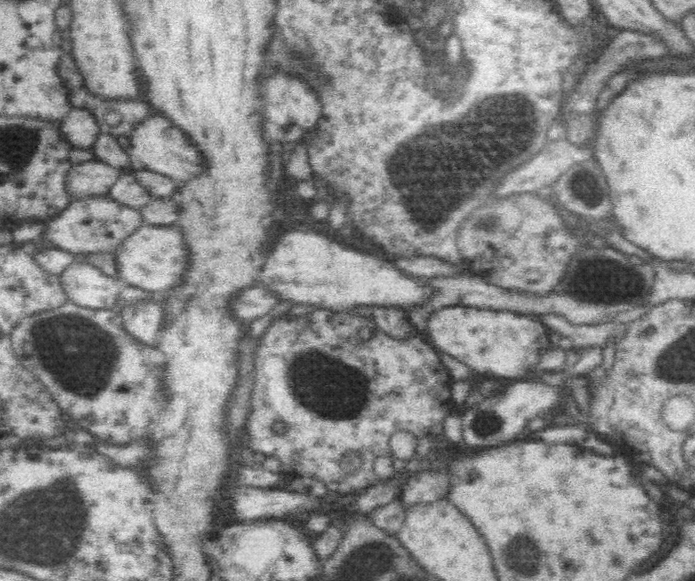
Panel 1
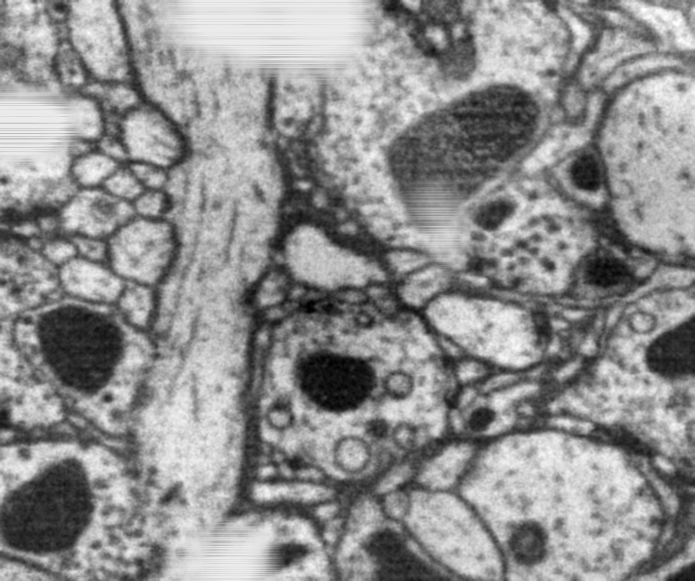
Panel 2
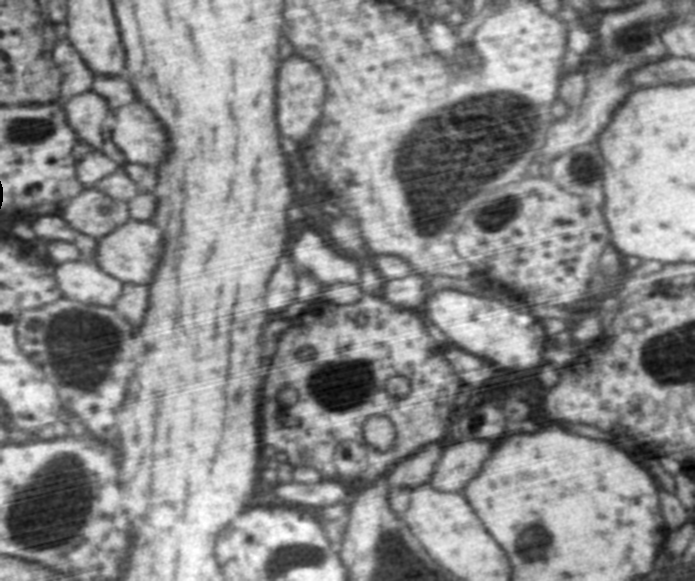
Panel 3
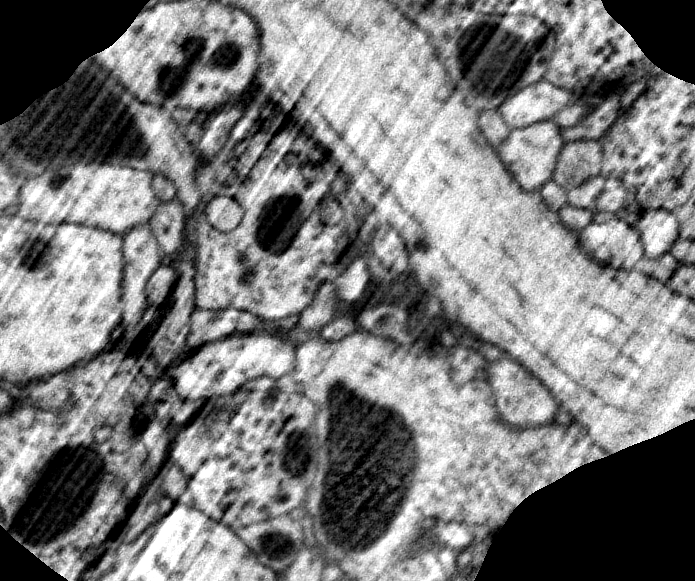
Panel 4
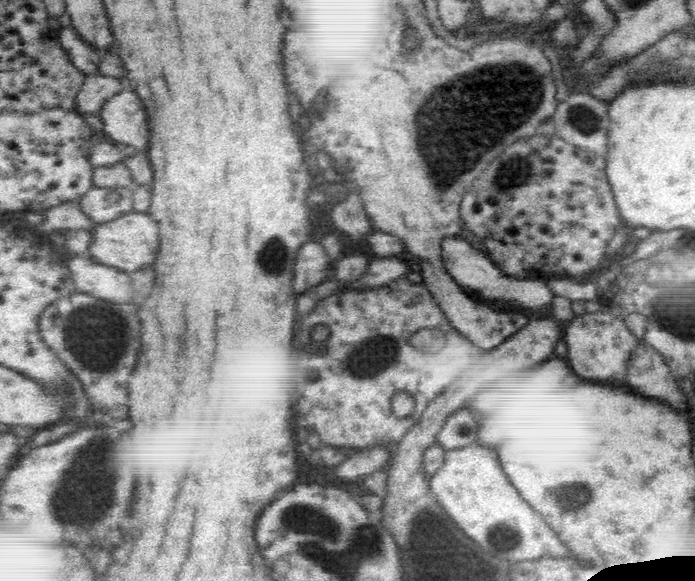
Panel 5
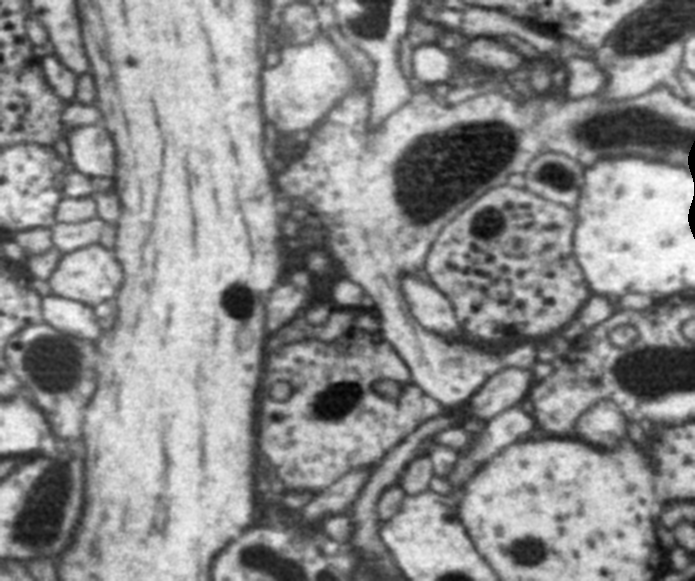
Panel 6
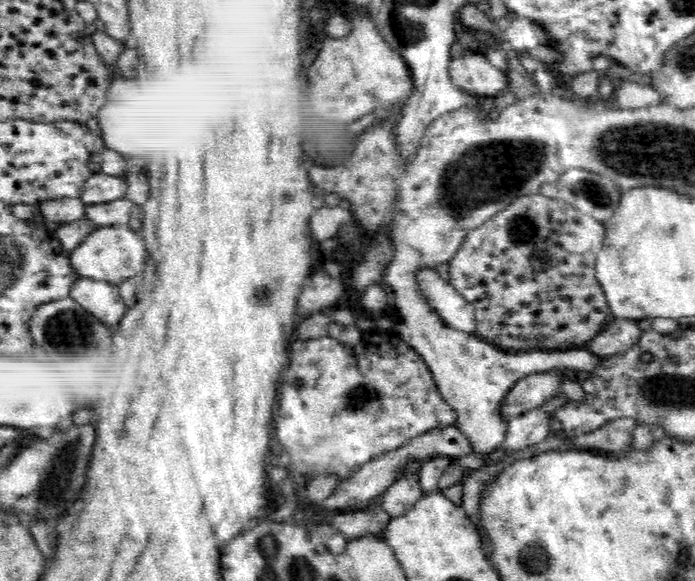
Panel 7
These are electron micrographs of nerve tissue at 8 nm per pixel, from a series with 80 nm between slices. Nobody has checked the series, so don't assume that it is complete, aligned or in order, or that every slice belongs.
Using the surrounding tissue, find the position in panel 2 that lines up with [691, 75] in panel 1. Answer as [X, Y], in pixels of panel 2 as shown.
[691, 62]

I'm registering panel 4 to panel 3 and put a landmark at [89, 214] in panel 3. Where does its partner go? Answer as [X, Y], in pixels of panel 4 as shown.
[582, 158]

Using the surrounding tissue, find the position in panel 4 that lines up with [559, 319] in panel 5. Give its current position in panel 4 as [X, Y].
[163, 380]

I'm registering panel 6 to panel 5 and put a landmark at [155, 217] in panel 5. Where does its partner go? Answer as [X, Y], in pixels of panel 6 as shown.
[124, 249]

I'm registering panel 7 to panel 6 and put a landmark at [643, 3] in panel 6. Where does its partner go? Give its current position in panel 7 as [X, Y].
[690, 24]

